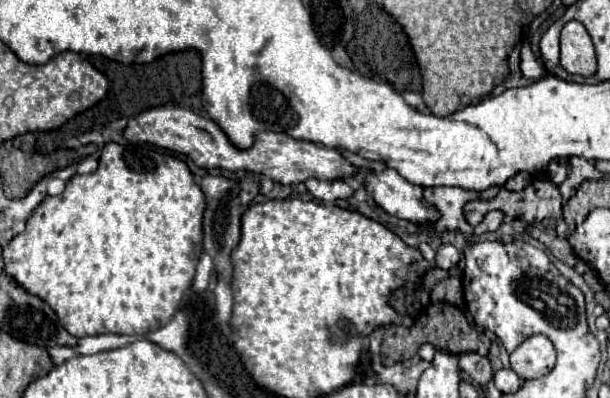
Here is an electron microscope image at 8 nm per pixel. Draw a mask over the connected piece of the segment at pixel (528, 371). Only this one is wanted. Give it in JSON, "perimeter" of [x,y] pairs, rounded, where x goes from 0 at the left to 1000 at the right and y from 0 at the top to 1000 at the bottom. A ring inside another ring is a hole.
{"perimeter":[[[879,839],[862,849],[839,889],[836,889],[836,920],[839,930],[859,950],[885,950],[898,940],[911,915],[911,879],[902,849],[892,839]]]}

